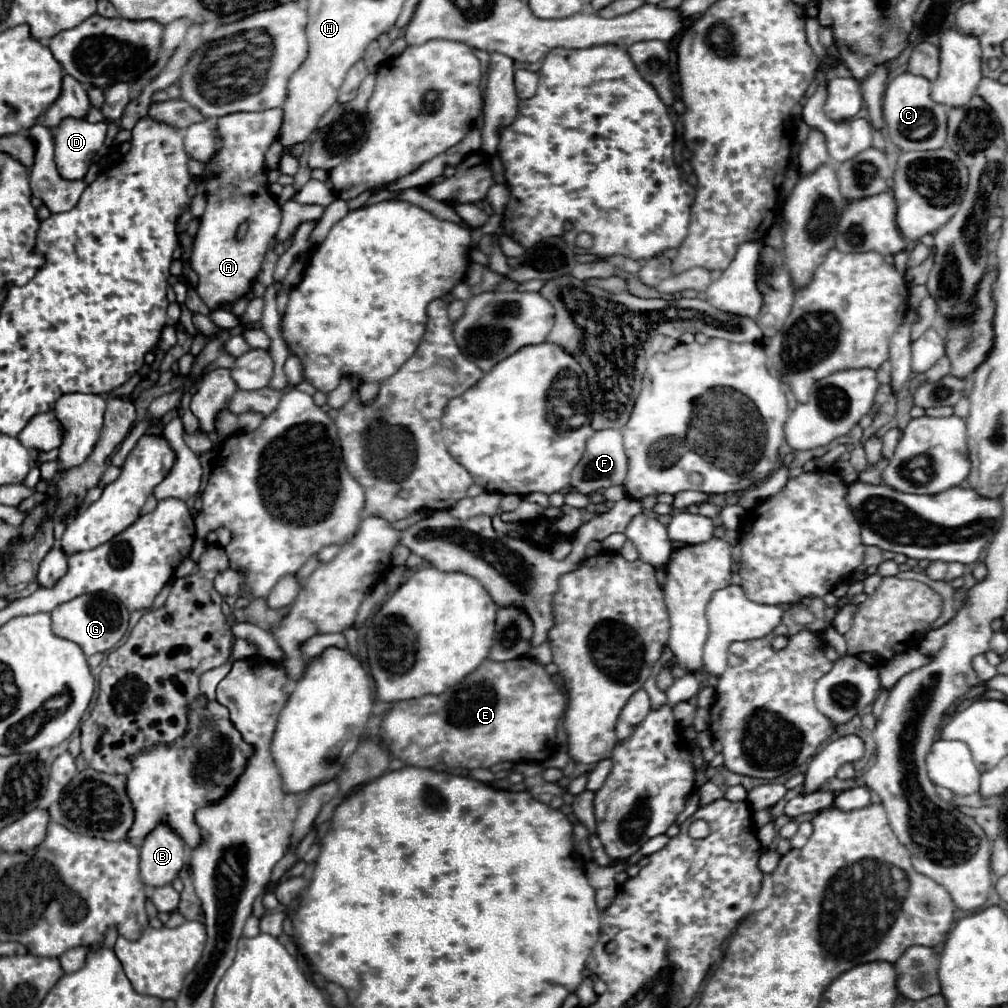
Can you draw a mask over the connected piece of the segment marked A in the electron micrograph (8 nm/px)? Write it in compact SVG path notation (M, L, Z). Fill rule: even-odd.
M282 109L258 113L230 113L218 119L222 149L206 163L206 211L200 217L200 229L194 239L190 267L198 273L198 295L208 309L234 303L248 293L250 283L260 271L268 243L280 227L280 205L268 191L264 155L278 139L282 127ZM240 223L248 223L242 239L236 239Z

